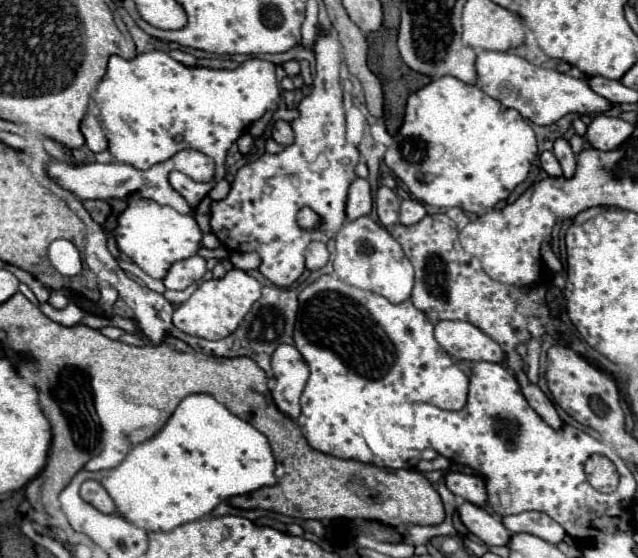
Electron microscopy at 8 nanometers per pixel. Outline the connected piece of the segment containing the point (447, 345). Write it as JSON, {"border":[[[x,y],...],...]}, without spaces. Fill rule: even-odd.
{"border":[[[438,322],[436,324],[436,340],[438,344],[458,360],[472,360],[472,362],[502,362],[504,352],[502,348],[486,336],[480,328],[470,322]]]}

